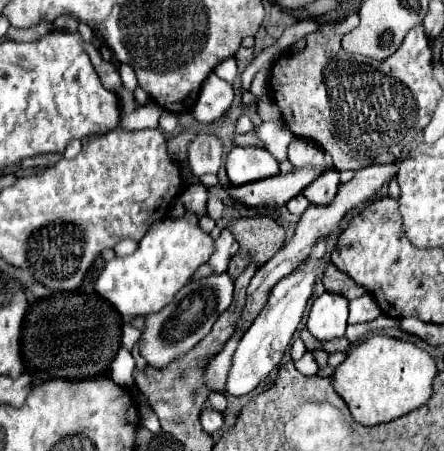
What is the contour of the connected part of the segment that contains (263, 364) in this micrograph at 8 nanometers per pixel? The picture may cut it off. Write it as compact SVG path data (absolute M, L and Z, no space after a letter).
M317 261L311 271L303 271L303 273L291 273L291 277L283 277L283 281L279 281L279 285L275 285L275 289L271 291L271 297L267 301L267 309L263 309L263 313L259 313L259 317L255 317L255 325L251 325L251 329L247 329L247 333L243 335L235 355L233 355L233 365L229 371L229 379L225 385L227 395L233 397L241 397L251 393L261 379L265 379L273 367L279 365L285 349L289 347L293 333L299 327L299 321L303 317L303 311L307 307L307 301L311 297L313 291L313 283L317 277L317 267L321 265L321 261Z

